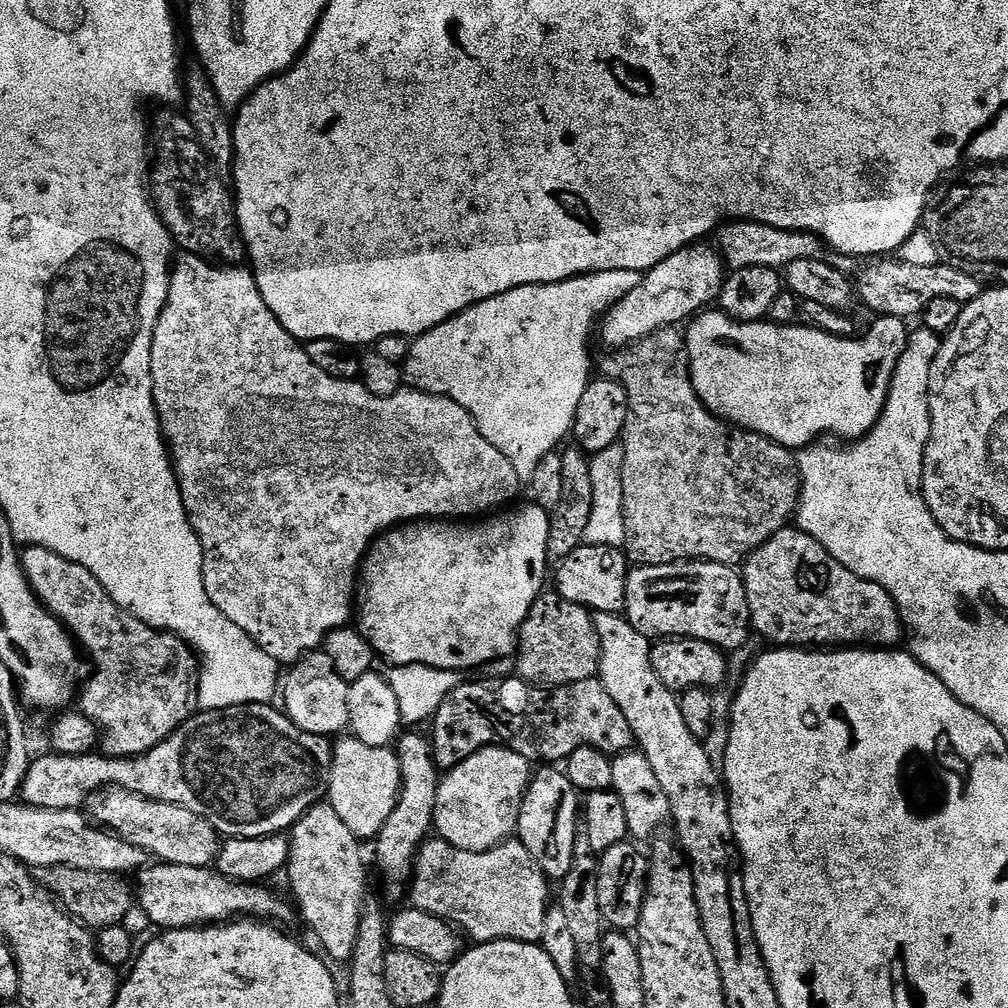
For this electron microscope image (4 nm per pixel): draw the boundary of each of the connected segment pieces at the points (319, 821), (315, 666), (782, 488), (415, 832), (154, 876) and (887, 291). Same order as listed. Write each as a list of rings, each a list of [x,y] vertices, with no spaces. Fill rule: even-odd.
[[[327,802],[315,804],[290,830],[286,877],[292,883],[299,913],[301,910],[321,946],[334,959],[344,962],[351,961],[354,954],[360,919],[369,895],[368,868],[364,865],[364,852],[360,848],[363,848],[362,842]]]
[[[323,650],[310,652],[287,669],[282,680],[283,711],[298,726],[298,730],[306,730],[306,734],[336,738],[343,728],[347,729],[351,722],[349,681],[334,670],[334,662],[330,662]]]
[[[679,327],[662,328],[653,336],[647,336],[645,340],[637,340],[636,343],[626,348],[612,350],[608,357],[601,362],[600,368],[609,380],[616,380],[628,392],[628,424],[624,428],[622,443],[624,446],[624,517],[628,527],[626,541],[626,555],[633,565],[662,566],[663,564],[678,564],[681,560],[709,560],[719,564],[743,565],[748,555],[758,546],[762,546],[778,530],[789,527],[790,521],[795,517],[800,502],[802,491],[802,472],[789,449],[784,448],[778,442],[770,438],[750,432],[747,428],[737,428],[735,424],[721,420],[719,416],[709,412],[692,385],[692,371],[690,370],[690,358],[688,357],[688,342],[685,333]]]
[[[420,730],[405,731],[395,741],[394,751],[400,763],[400,797],[394,806],[394,814],[390,814],[386,826],[382,826],[379,836],[375,837],[374,845],[380,872],[388,883],[388,896],[392,900],[400,900],[403,896],[405,899],[406,889],[414,875],[420,845],[429,839],[434,828],[432,819],[442,772],[432,750],[431,739],[425,733],[423,736]]]
[[[156,862],[145,867],[139,876],[139,911],[144,911],[149,922],[157,924],[160,930],[222,924],[233,918],[263,918],[272,922],[290,919],[292,910],[294,914],[293,905],[279,900],[270,889],[264,888],[268,886],[263,883],[244,884],[241,880],[231,880],[215,867],[199,868]]]
[[[884,258],[866,269],[858,280],[858,300],[864,303],[877,317],[893,316],[908,320],[919,317],[934,302],[934,298],[955,298],[969,296],[972,300],[985,292],[981,277],[963,272],[955,264],[941,262],[934,266],[914,266],[899,258]]]

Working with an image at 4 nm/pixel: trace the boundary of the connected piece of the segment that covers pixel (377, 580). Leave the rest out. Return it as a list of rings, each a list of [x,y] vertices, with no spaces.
[[[529,503],[529,508],[520,508],[517,512],[505,511],[503,514],[493,515],[491,518],[481,519],[479,522],[445,522],[440,518],[425,518],[415,522],[405,522],[399,526],[393,527],[391,530],[385,531],[383,534],[376,537],[372,542],[371,548],[368,549],[364,563],[362,565],[362,599],[358,604],[358,620],[360,616],[360,624],[358,623],[358,631],[370,642],[370,646],[375,650],[377,657],[381,661],[387,662],[389,665],[393,664],[425,664],[431,668],[441,668],[442,670],[450,670],[451,672],[463,673],[464,668],[476,668],[476,670],[483,669],[484,665],[489,664],[491,660],[497,660],[503,656],[510,656],[515,653],[518,637],[520,635],[520,628],[524,624],[525,618],[530,614],[530,610],[536,604],[536,599],[545,591],[546,585],[550,580],[550,568],[548,572],[548,564],[550,565],[550,557],[548,555],[548,543],[550,542],[550,532],[552,530],[552,516],[549,509],[539,508],[536,503]]]

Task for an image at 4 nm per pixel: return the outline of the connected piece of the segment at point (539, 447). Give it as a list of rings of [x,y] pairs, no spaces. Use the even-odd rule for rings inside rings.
[[[634,270],[587,272],[585,276],[575,276],[569,280],[554,282],[553,284],[518,286],[514,290],[506,290],[506,294],[498,294],[494,298],[486,298],[482,302],[470,306],[464,312],[452,316],[445,324],[440,324],[434,330],[424,332],[420,336],[415,337],[412,340],[410,354],[404,359],[402,365],[404,379],[415,391],[429,392],[433,398],[449,396],[451,400],[458,402],[458,406],[462,406],[462,410],[466,410],[475,418],[478,430],[482,430],[486,442],[498,446],[498,450],[502,450],[502,454],[506,454],[506,458],[510,458],[514,470],[518,470],[521,478],[531,478],[538,470],[541,462],[552,452],[557,451],[565,443],[565,441],[563,442],[564,439],[569,439],[578,404],[582,402],[582,394],[586,394],[586,386],[590,379],[588,368],[584,365],[584,359],[588,356],[588,335],[591,332],[593,335],[594,329],[597,327],[601,317],[611,310],[619,300],[626,298],[626,294],[630,294],[630,290],[634,290],[634,286],[638,286],[641,279],[641,273]]]

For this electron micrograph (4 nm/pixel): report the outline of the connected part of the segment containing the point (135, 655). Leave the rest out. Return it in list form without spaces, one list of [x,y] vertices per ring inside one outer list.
[[[28,546],[23,549],[20,564],[26,578],[36,592],[36,597],[64,623],[65,628],[78,641],[79,647],[96,663],[96,676],[89,675],[78,696],[79,711],[90,718],[100,729],[102,752],[105,756],[141,756],[161,744],[174,734],[200,708],[201,661],[182,637],[158,628],[150,627],[132,612],[128,612],[94,578],[86,566],[54,554],[42,546]]]

